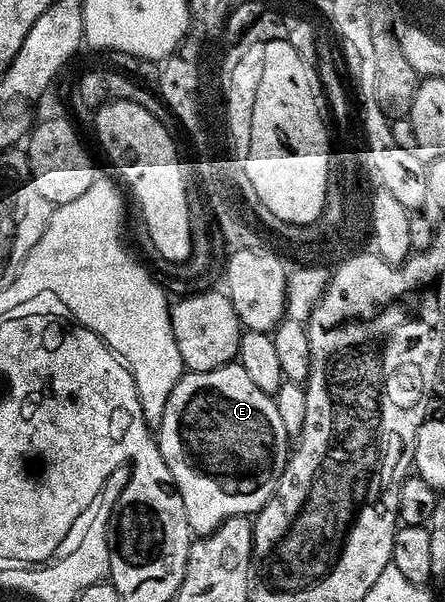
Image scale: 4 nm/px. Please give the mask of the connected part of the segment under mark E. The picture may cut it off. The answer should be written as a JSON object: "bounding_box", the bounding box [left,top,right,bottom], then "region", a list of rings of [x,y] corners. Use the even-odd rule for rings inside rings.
{"bounding_box":[157,363,289,531],"region":[[[232,363],[217,367],[213,371],[184,372],[173,387],[173,391],[166,394],[164,401],[167,402],[163,405],[163,418],[159,421],[159,433],[157,429],[159,454],[163,456],[165,467],[169,467],[171,472],[171,485],[181,495],[181,499],[185,503],[185,515],[189,519],[189,527],[192,531],[210,531],[216,529],[225,519],[251,517],[258,513],[261,507],[265,507],[267,500],[275,493],[275,488],[285,471],[289,456],[289,434],[285,431],[285,423],[281,423],[281,415],[277,411],[274,396],[261,391],[261,387],[257,387],[257,383],[253,383],[253,379],[249,379],[249,374],[245,372],[243,365]]]}

